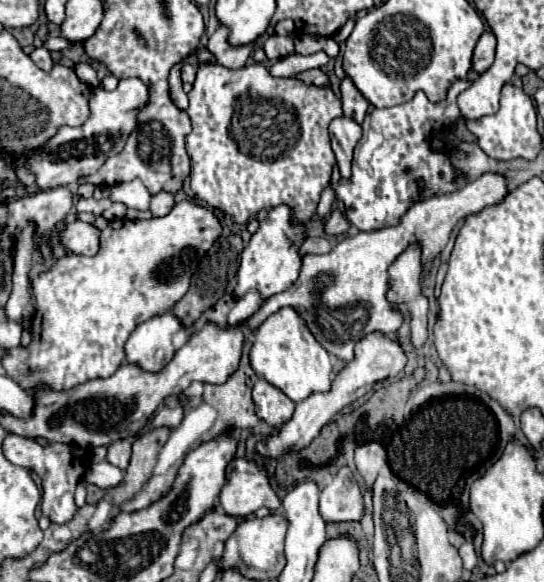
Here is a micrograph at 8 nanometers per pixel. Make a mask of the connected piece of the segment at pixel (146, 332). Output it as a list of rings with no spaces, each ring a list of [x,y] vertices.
[[[172,311],[140,323],[126,341],[126,363],[140,365],[148,373],[158,373],[174,357],[172,335],[180,327]]]

